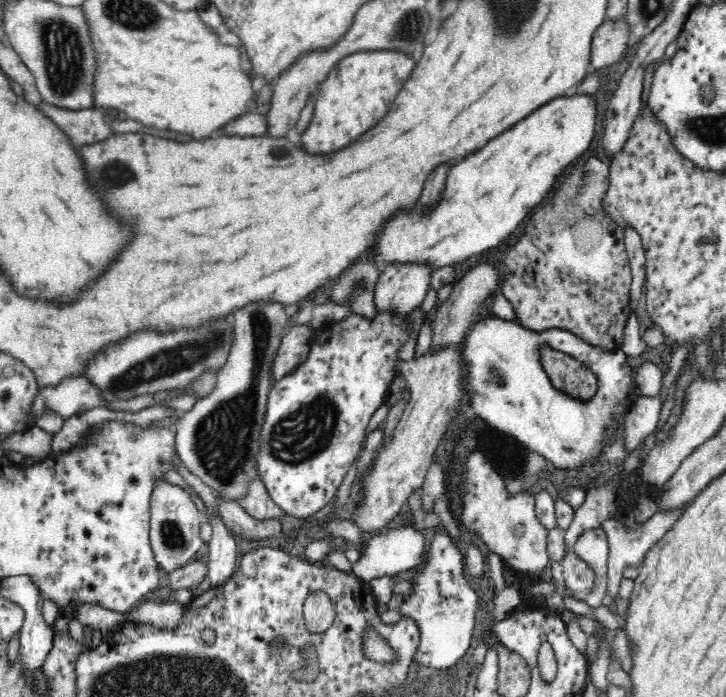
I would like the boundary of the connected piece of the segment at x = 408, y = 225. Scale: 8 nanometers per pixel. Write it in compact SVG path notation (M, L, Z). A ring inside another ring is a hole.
M570 93L570 98L553 98L550 102L546 102L536 108L534 112L531 112L526 118L522 119L520 122L514 123L512 128L502 132L500 136L496 136L492 140L488 141L488 144L484 148L480 148L478 152L470 154L466 157L466 160L462 160L462 164L456 163L454 168L450 168L448 172L448 180L446 180L446 186L442 191L442 200L438 204L438 208L434 208L433 211L422 215L422 209L414 208L410 211L408 215L402 215L400 218L396 218L388 227L385 228L384 235L381 239L377 240L377 246L368 250L369 254L372 254L371 258L375 262L380 263L380 266L384 267L386 263L390 262L421 262L422 264L433 264L436 269L442 268L444 266L452 266L456 263L462 263L470 256L480 254L488 248L496 248L498 244L502 244L502 240L506 240L524 220L526 216L534 210L534 206L538 206L544 203L550 194L550 190L554 192L557 188L558 180L562 177L564 179L564 171L570 170L573 164L578 162L579 158L584 156L584 152L590 148L592 140L594 140L594 132L596 132L596 112L598 112L598 104L594 100L594 96L588 96L588 94L576 94Z

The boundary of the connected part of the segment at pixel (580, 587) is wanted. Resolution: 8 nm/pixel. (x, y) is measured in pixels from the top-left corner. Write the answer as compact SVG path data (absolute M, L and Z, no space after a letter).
M570 552L560 563L563 566L565 586L574 594L582 597L593 591L597 574L587 562L578 557L575 552Z

